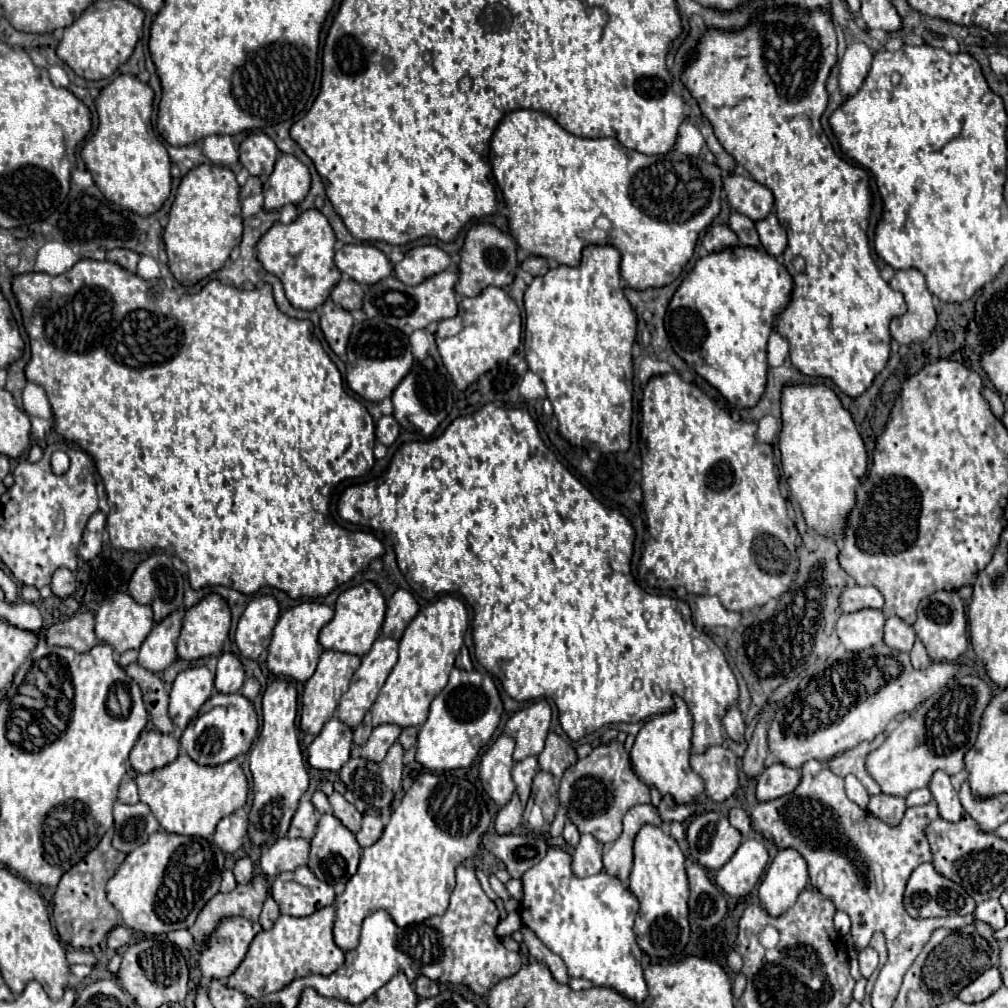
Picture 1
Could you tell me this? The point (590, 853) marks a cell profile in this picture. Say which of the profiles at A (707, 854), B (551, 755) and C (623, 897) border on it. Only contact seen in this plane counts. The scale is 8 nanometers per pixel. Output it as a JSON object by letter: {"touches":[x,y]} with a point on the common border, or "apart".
{"A":"apart","B":"apart","C":{"touches":[573,870]}}

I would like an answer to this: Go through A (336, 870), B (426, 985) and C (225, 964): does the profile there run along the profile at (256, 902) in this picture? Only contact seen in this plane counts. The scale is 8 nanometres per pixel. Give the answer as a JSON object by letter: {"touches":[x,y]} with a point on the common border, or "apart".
{"A":"apart","B":"apart","C":{"touches":[226,919]}}

